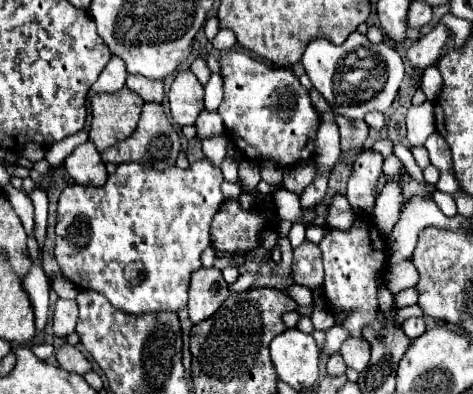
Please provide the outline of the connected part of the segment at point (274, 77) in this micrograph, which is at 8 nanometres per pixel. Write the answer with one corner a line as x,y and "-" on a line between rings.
230,50
220,56
224,98
218,108
234,148
250,160
272,160
292,166
314,156
320,114
310,102
308,90
288,68
270,68
244,52

